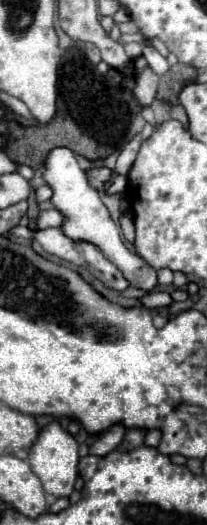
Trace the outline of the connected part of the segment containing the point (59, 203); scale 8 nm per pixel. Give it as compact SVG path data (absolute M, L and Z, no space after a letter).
M54 148L48 154L46 166L44 166L44 180L46 184L54 190L52 196L52 204L56 210L60 210L66 216L66 222L62 224L66 236L70 236L72 240L86 240L96 244L110 262L114 262L124 276L130 280L132 286L136 288L144 288L144 290L152 290L158 280L156 280L156 270L152 266L148 266L136 252L132 252L120 236L120 228L114 224L114 220L110 218L106 206L100 200L100 194L96 190L92 190L92 186L86 180L86 174L80 170L78 162L76 162L76 154L68 148Z

